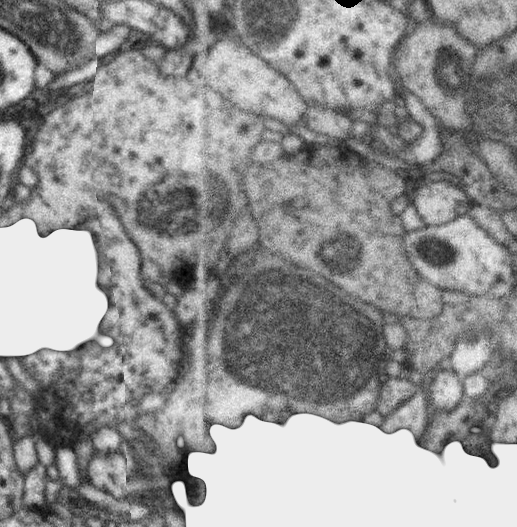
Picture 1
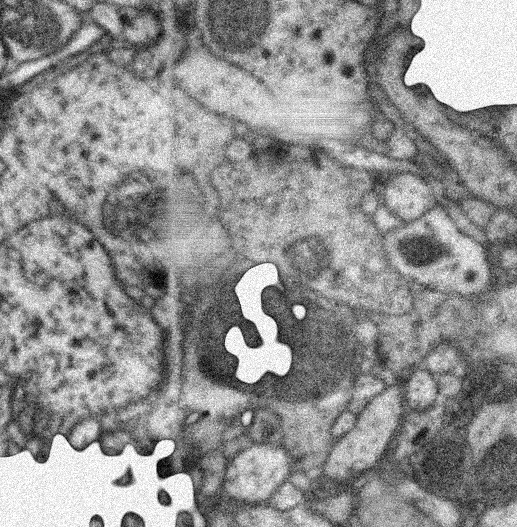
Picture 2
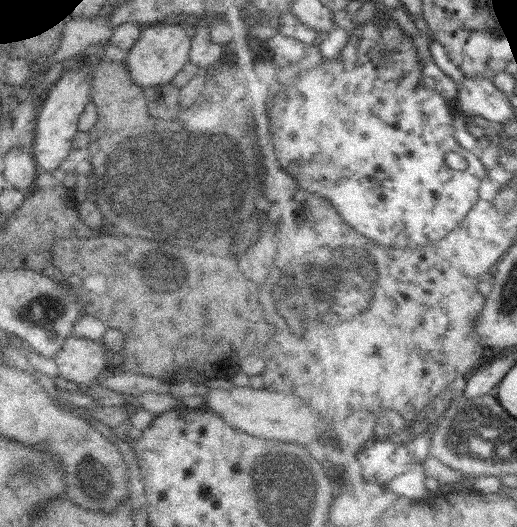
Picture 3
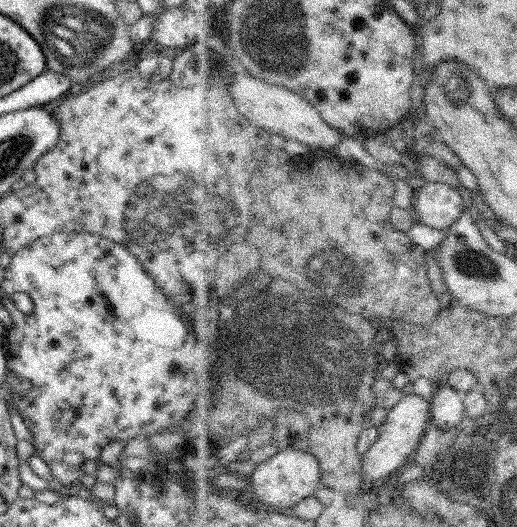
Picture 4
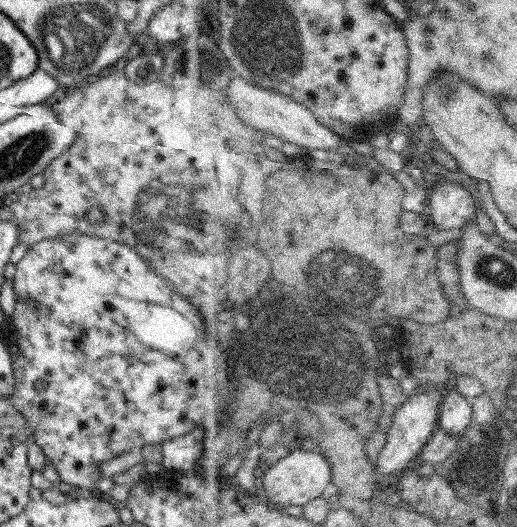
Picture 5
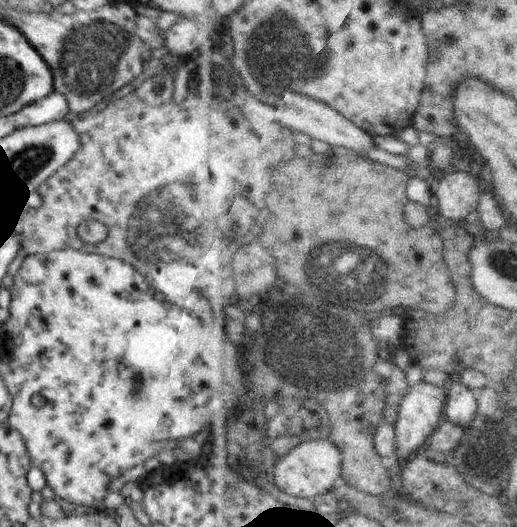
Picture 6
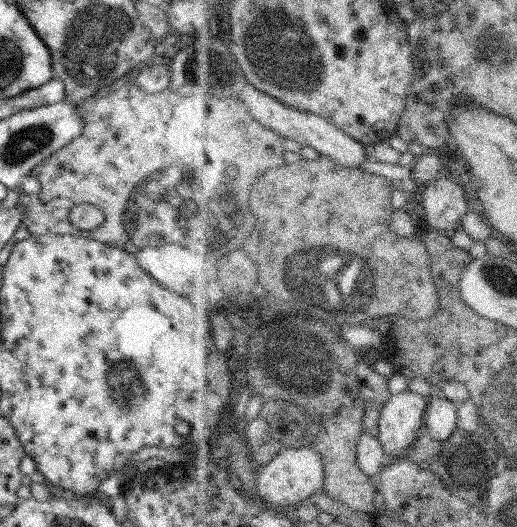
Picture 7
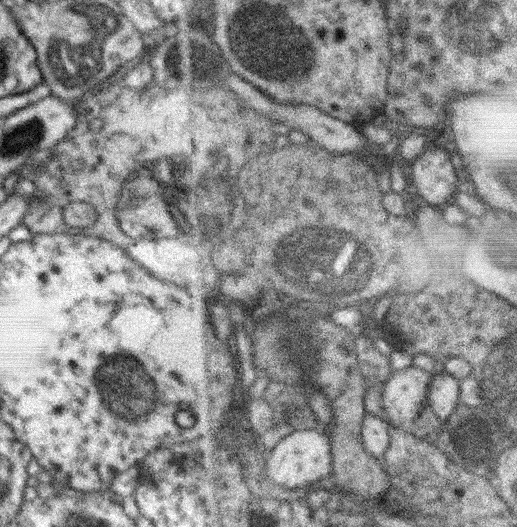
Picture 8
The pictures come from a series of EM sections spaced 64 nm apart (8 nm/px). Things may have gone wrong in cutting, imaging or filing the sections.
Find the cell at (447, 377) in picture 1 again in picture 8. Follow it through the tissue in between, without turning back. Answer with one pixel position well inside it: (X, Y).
(446, 395)

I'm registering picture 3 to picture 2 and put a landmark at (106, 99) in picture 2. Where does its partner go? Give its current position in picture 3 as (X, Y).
(395, 380)

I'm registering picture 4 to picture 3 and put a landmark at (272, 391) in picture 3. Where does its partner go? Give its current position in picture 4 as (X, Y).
(260, 126)

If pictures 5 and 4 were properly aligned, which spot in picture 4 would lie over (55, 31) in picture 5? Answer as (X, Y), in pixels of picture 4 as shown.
(65, 33)

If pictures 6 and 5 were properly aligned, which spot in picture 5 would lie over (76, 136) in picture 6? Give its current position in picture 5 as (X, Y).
(62, 117)

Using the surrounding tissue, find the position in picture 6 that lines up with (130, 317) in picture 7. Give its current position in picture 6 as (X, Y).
(137, 333)

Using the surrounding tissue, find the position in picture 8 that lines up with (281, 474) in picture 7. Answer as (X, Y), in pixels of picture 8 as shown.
(288, 458)

